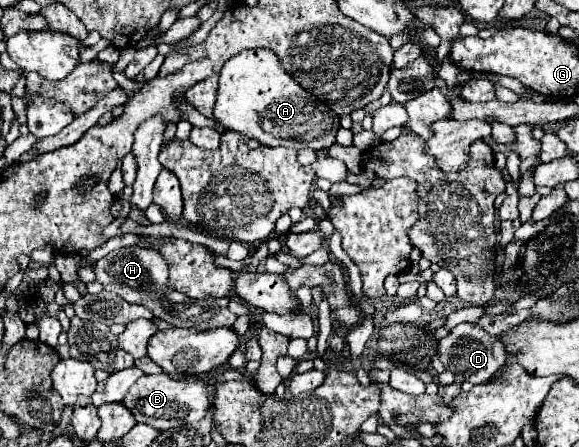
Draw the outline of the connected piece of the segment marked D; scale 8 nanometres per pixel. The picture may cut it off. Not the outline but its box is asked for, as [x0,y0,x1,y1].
[438,322,506,384]

